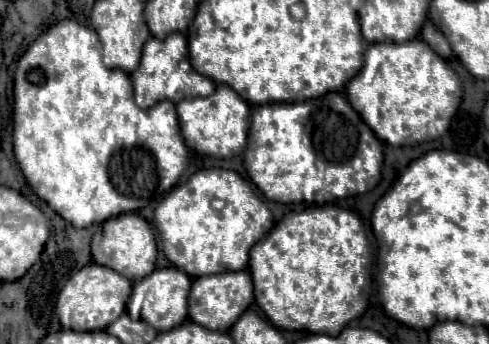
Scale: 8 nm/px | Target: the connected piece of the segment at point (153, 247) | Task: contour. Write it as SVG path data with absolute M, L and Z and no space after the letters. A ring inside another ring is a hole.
M121 214L117 218L109 218L101 226L101 232L93 236L91 254L93 254L93 262L101 266L111 266L113 270L119 270L119 274L127 276L129 280L139 280L155 270L157 244L147 220L139 218L137 214Z

